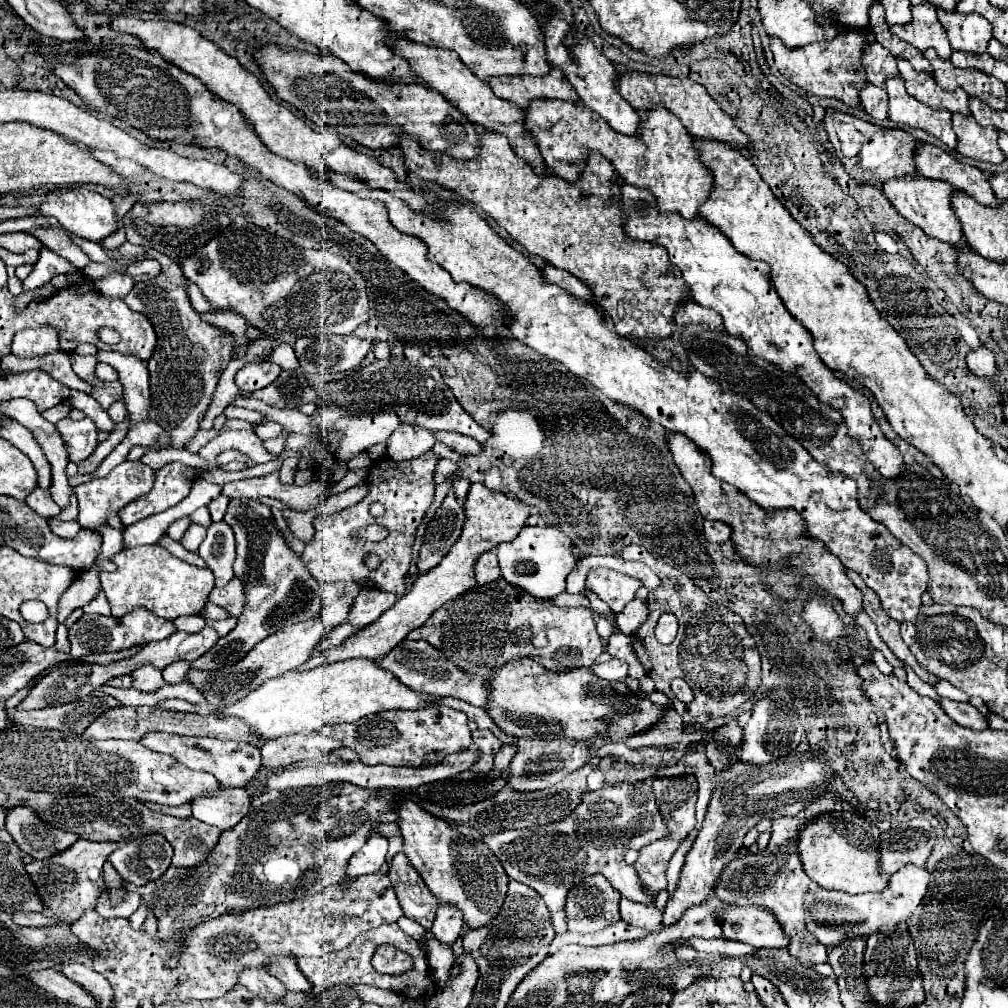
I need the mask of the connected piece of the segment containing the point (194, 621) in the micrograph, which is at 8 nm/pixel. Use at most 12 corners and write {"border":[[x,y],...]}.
{"border":[[200,616],[176,618],[176,630],[188,634],[200,632],[206,626]]}

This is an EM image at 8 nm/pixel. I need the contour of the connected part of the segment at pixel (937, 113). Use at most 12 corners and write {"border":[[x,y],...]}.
{"border":[[886,80],[890,120],[920,128],[958,150],[952,114],[934,110]]}

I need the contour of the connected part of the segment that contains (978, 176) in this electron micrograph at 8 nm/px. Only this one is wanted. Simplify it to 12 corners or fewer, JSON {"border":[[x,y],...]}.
{"border":[[922,144],[920,176],[950,182],[984,206],[1000,206],[988,174]]}

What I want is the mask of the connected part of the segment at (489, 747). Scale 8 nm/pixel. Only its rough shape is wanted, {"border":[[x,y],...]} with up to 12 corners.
{"border":[[474,730],[482,754],[496,754],[502,742],[490,730]]}

